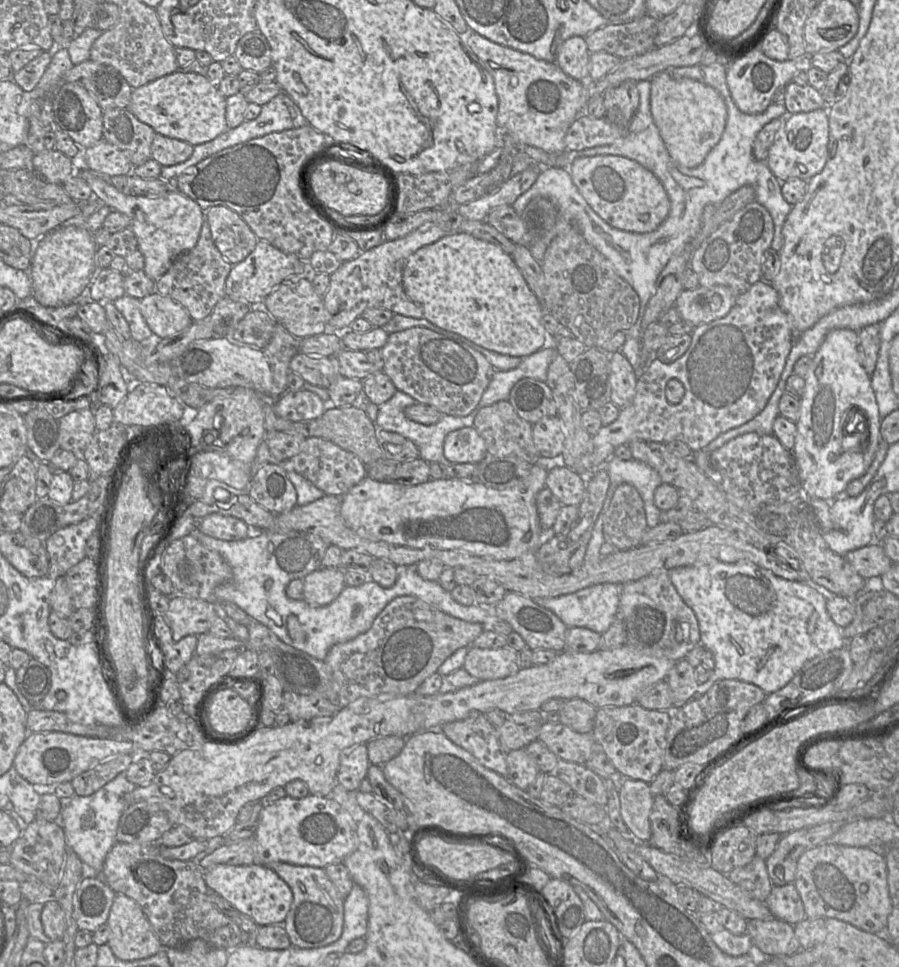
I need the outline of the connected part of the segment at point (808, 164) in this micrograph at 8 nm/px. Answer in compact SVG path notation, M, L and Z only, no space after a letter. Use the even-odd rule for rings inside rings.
M827 108L789 114L769 149L766 164L780 181L802 179L808 181L820 173L828 159L829 119Z

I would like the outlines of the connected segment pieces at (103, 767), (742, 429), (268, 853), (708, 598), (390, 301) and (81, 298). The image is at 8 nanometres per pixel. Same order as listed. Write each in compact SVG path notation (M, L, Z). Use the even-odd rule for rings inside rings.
M115 755L97 766L75 777L71 784L78 796L90 796L113 780L118 774L126 772L133 762L133 755Z
M781 378L779 388L773 392L766 406L759 414L745 424L720 434L711 441L705 449L708 451L716 450L731 439L745 433L755 432L760 435L773 434L773 423L776 417L779 416L779 400L786 392L785 385L787 379L788 378Z
M308 794L301 799L286 795L273 804L264 807L256 828L256 861L252 864L267 865L285 862L300 866L324 868L332 863L341 863L357 847L356 825L352 817L335 800Z
M720 561L707 562L693 566L674 568L669 571L669 575L673 586L682 600L694 611L696 615L699 624L700 644L706 650L711 651L715 660L715 667L711 673L711 676L705 683L699 684L697 692L692 699L700 698L716 682L723 679L739 680L751 683L761 688L767 695L772 694L785 687L801 670L806 662L821 654L843 648L846 646L846 642L849 641L843 637L842 628L837 626L828 614L826 609L827 598L825 596L820 594L817 590L806 583L786 580L784 578L778 577L771 571L761 568L753 563L724 563Z
M422 226L408 235L359 252L353 259L343 262L330 274L329 288L322 297L329 330L344 332L368 308L384 308L394 314L422 318L422 308L410 300L402 284L403 268L407 259L423 246L448 235L437 226Z
M68 225L60 226L46 233L39 243L28 269L32 286L32 296L36 301L45 307L61 307L75 303L82 306L93 302L91 298L91 286L100 270L102 270L96 263L97 248L94 234L86 228Z

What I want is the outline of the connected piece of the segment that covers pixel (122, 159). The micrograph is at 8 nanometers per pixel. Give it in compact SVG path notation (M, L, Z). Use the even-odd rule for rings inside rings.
M105 140L86 149L84 166L105 177L129 175L135 168L122 150Z

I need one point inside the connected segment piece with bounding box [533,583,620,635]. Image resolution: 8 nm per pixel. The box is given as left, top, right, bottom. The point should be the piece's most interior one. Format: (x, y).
(594, 607)

